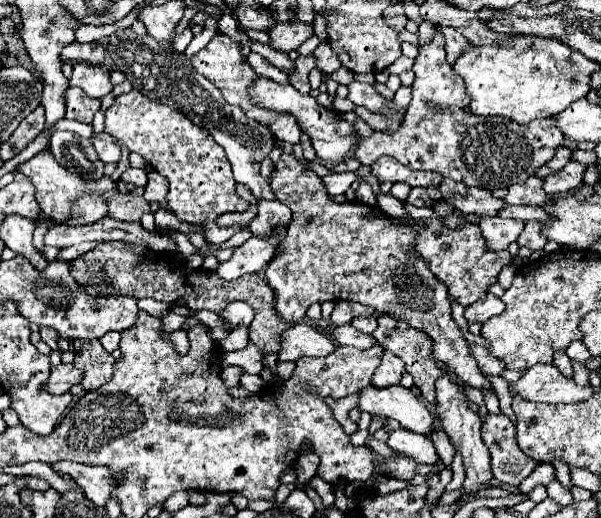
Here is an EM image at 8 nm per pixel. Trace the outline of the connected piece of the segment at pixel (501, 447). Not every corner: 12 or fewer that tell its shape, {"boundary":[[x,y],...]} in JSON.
{"boundary":[[488,414],[482,440],[498,482],[518,486],[536,466],[508,416]]}

